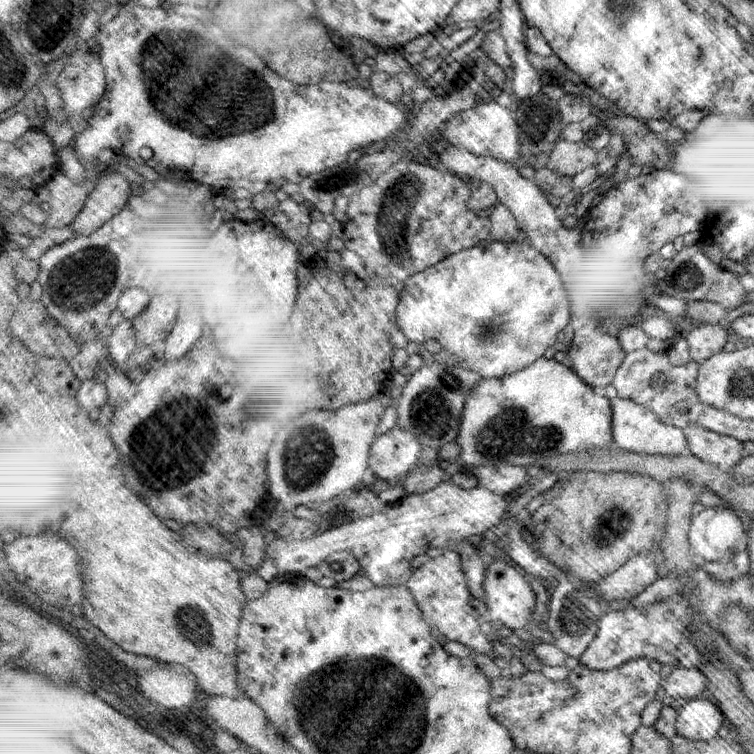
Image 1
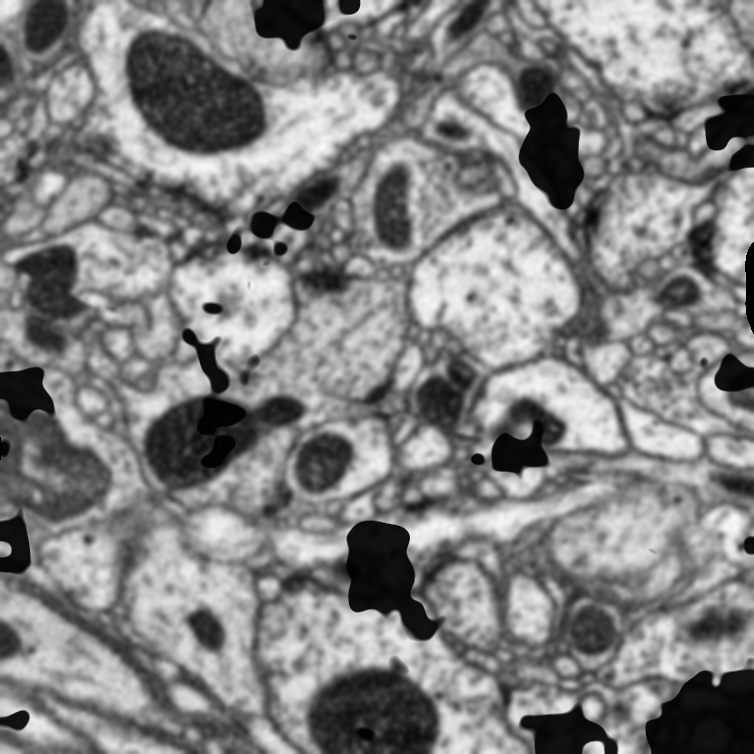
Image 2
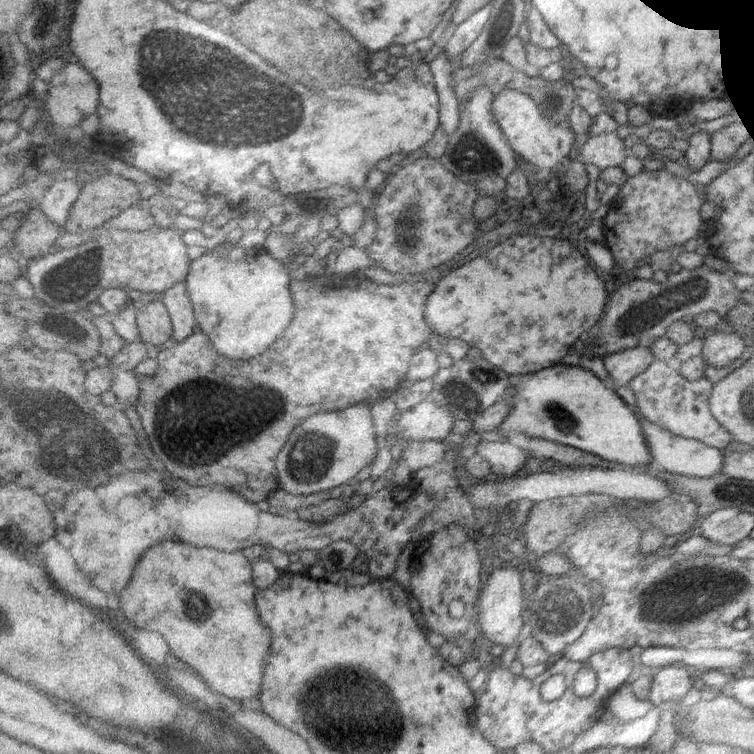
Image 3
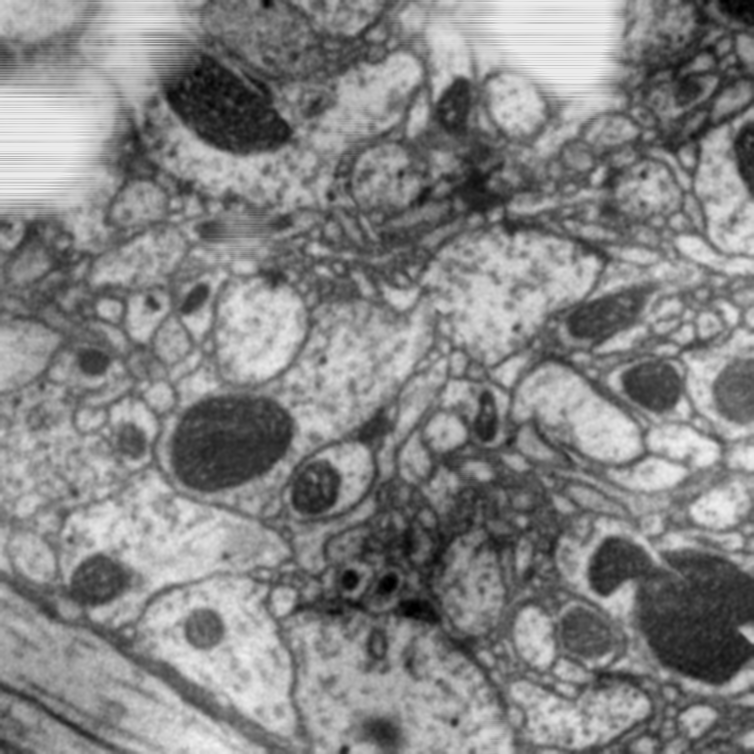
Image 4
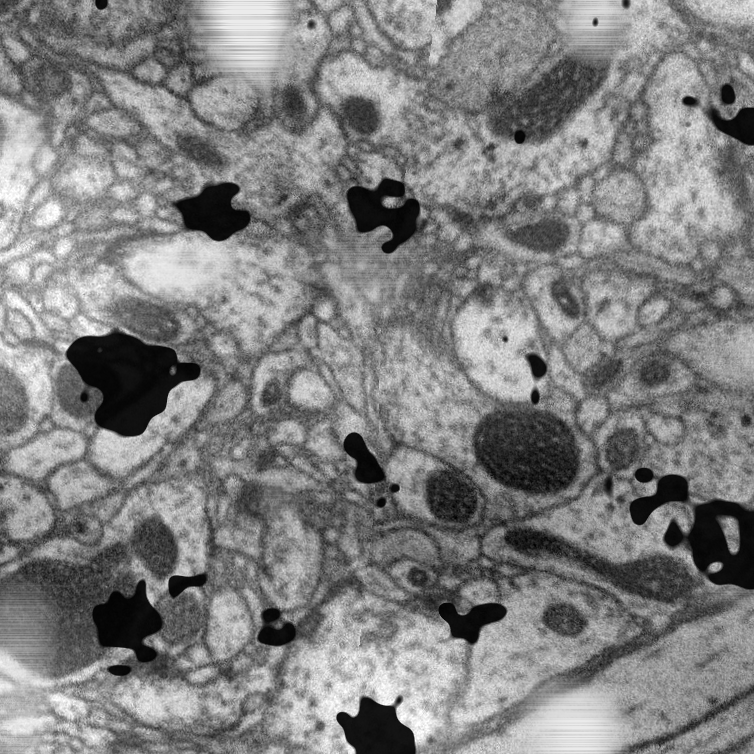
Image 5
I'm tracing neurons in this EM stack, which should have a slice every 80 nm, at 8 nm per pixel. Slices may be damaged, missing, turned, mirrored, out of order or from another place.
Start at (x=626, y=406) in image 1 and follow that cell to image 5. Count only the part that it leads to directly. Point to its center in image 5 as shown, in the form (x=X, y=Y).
(x=32, y=462)

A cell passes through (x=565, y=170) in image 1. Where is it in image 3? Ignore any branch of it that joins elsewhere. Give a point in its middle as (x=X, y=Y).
(x=604, y=152)

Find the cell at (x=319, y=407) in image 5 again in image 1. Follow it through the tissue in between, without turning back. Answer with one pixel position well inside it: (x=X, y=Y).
(x=396, y=454)

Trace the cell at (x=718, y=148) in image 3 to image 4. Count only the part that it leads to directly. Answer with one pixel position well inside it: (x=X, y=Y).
(x=732, y=99)

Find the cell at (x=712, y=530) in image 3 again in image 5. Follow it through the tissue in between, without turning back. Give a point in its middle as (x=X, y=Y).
(x=20, y=510)

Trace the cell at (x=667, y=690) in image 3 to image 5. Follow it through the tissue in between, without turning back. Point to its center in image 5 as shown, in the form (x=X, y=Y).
(x=69, y=709)

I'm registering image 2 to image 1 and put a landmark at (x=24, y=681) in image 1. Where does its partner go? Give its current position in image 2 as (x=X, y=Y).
(x=46, y=685)

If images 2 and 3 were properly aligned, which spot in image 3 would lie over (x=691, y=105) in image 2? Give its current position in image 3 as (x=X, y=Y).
(x=691, y=108)

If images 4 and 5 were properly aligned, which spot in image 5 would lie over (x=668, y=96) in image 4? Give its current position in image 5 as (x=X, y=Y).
(x=67, y=85)

